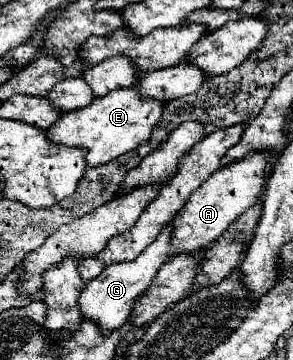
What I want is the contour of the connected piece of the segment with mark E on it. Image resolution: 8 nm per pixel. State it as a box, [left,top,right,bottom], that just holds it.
[49,84,167,166]

